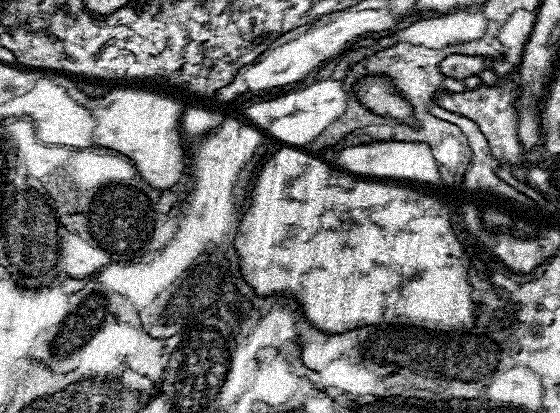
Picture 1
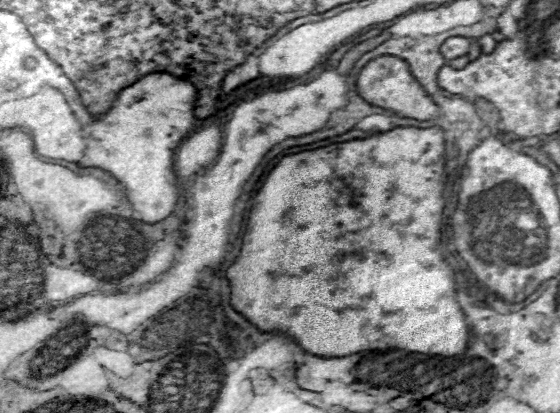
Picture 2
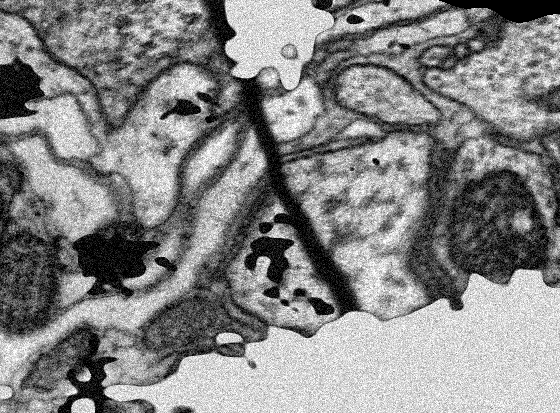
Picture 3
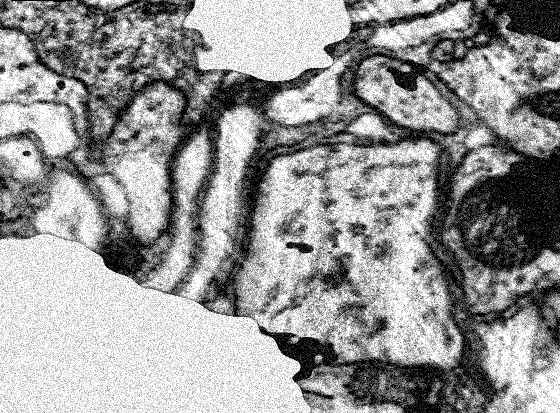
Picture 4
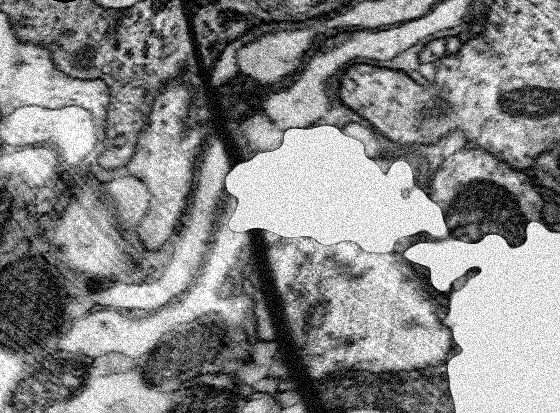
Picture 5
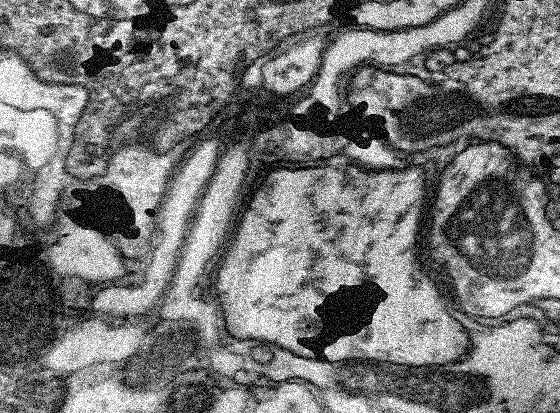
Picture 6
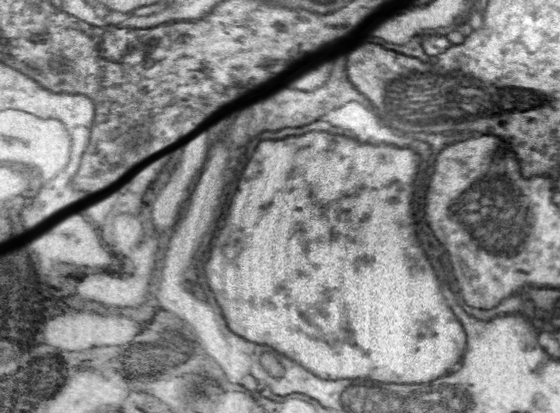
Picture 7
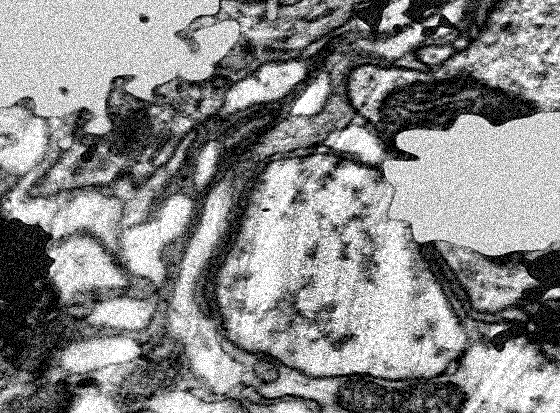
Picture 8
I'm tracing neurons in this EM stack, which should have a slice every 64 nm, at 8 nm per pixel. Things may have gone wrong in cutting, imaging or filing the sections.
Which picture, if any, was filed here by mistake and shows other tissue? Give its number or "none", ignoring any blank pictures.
none

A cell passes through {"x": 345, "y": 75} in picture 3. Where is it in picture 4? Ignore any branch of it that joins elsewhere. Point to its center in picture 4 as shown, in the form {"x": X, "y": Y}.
{"x": 408, "y": 98}

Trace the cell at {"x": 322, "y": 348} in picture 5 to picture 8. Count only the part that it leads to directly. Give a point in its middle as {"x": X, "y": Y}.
{"x": 327, "y": 275}

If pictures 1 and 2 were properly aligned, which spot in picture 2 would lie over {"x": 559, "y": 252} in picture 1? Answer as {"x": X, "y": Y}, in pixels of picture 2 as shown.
{"x": 553, "y": 274}

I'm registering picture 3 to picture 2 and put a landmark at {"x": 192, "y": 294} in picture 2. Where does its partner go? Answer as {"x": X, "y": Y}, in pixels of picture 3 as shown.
{"x": 193, "y": 287}

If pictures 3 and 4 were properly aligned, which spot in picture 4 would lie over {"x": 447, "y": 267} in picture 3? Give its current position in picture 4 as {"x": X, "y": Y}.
{"x": 461, "y": 251}

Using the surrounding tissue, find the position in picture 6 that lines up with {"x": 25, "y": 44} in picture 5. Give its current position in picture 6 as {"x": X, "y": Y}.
{"x": 5, "y": 38}

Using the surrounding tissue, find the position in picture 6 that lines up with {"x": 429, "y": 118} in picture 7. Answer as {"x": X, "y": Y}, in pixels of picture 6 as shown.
{"x": 432, "y": 138}

